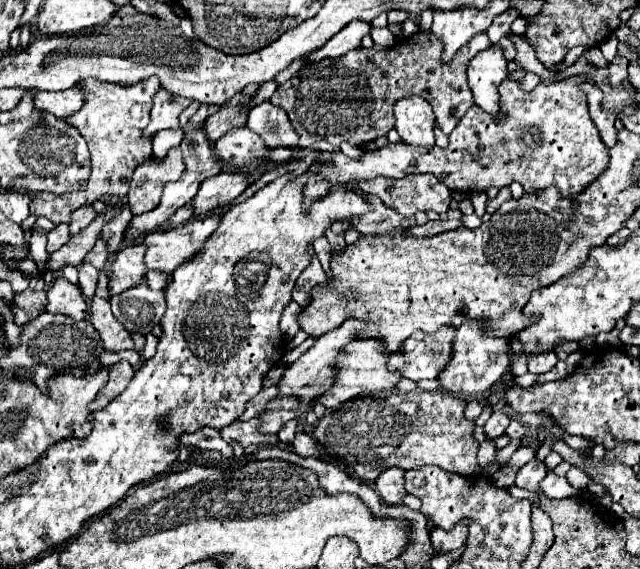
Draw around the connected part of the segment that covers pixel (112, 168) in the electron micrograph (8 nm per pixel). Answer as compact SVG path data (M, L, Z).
M152 76L148 80L142 80L134 86L120 86L120 84L108 84L100 80L84 80L80 84L84 92L88 92L84 108L76 112L76 116L68 118L66 122L76 126L80 134L86 138L90 154L92 154L92 174L88 180L88 186L84 192L72 192L64 196L36 196L32 200L32 214L34 216L46 216L54 224L58 222L70 222L70 214L84 206L92 204L94 200L100 200L104 194L120 196L124 198L128 192L128 184L132 178L132 172L138 164L152 158L152 140L142 136L142 130L150 122L150 108L156 92L162 88L160 82Z

